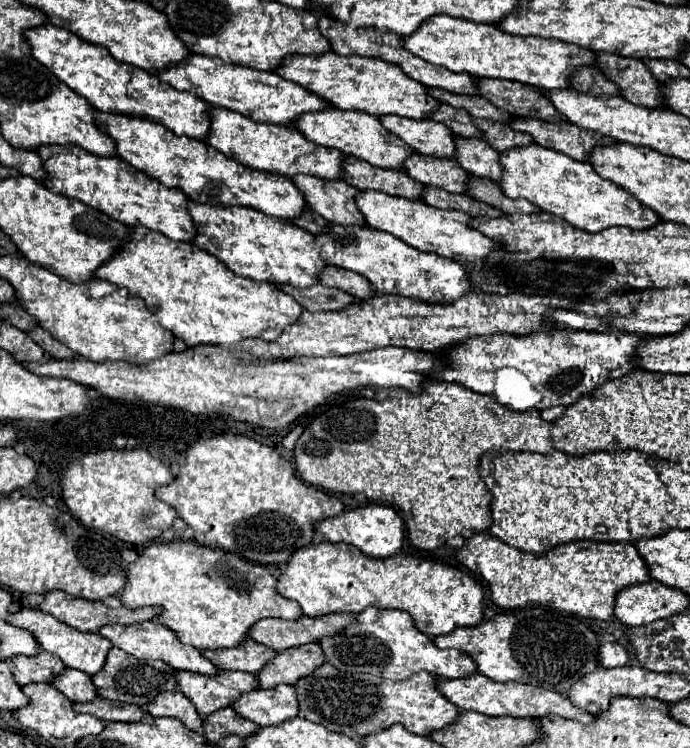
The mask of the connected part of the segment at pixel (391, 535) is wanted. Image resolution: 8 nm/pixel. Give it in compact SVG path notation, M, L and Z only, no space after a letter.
M367 504L359 508L345 510L343 516L331 516L315 524L315 532L321 532L327 542L345 542L357 546L363 554L371 558L389 558L401 550L405 538L403 518L391 506L383 504Z

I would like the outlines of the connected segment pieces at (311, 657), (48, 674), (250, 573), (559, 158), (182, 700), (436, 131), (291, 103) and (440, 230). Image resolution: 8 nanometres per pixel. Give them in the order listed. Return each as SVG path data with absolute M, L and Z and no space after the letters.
M313 642L277 652L275 658L271 658L255 676L259 680L259 688L275 688L277 684L295 684L321 664L323 652L319 644Z
M43 650L35 656L15 656L9 660L9 664L13 666L13 676L21 686L31 682L49 682L55 674L65 670L57 656L51 656Z
M175 540L175 542L153 542L139 552L139 558L125 568L125 588L119 594L119 600L127 608L139 606L159 606L161 612L157 620L175 632L175 636L189 646L199 650L205 648L235 648L239 642L247 640L249 628L261 618L285 618L297 620L301 614L299 604L277 594L275 584L277 578L269 574L269 570L261 564L243 560L233 552L225 552L221 548L201 546L193 540Z
M539 144L511 148L499 156L499 162L503 164L503 180L497 184L505 196L525 198L543 212L555 214L575 228L587 232L601 232L611 226L641 230L659 222L659 216L651 208L643 206L635 196L613 182L601 178L589 162L575 162L573 158L547 150Z
M159 692L159 696L155 696L155 700L151 704L147 704L145 708L151 716L171 716L181 720L181 724L185 724L185 728L195 730L195 732L203 732L203 722L201 716L197 714L195 706L181 694L181 692Z
M387 114L387 116L379 116L379 122L419 154L451 158L455 152L453 132L443 128L443 124L437 124L435 120L429 118L411 120L411 118Z
M191 54L183 64L175 64L175 68L167 68L167 72L159 72L159 82L171 84L177 90L191 92L205 100L211 106L227 108L239 112L255 122L267 124L289 124L295 122L305 112L317 112L327 108L327 104L289 80L283 80L275 72L259 72L251 68L239 68L235 64L225 64L221 60Z
M375 190L357 192L355 204L357 204L359 212L363 214L367 226L389 232L419 252L433 252L437 256L467 264L467 262L483 260L489 252L499 250L497 242L489 240L487 236L483 236L481 232L477 232L469 226L469 216L465 212L431 208L421 200L397 198L397 196L389 196L389 194L375 192Z

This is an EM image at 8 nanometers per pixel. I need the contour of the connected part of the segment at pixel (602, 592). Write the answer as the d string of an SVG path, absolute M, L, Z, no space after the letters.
M481 532L465 540L465 544L457 550L457 560L465 564L471 572L483 576L483 580L489 584L489 590L491 590L491 602L503 610L551 606L561 612L569 612L581 618L595 618L595 620L613 618L613 604L615 604L615 596L619 590L623 590L629 584L641 584L641 582L651 580L643 558L639 556L639 552L635 550L631 542L579 540L579 542L559 544L545 554L533 554L533 552L521 552L517 548L511 548L499 538L489 536L487 532Z

